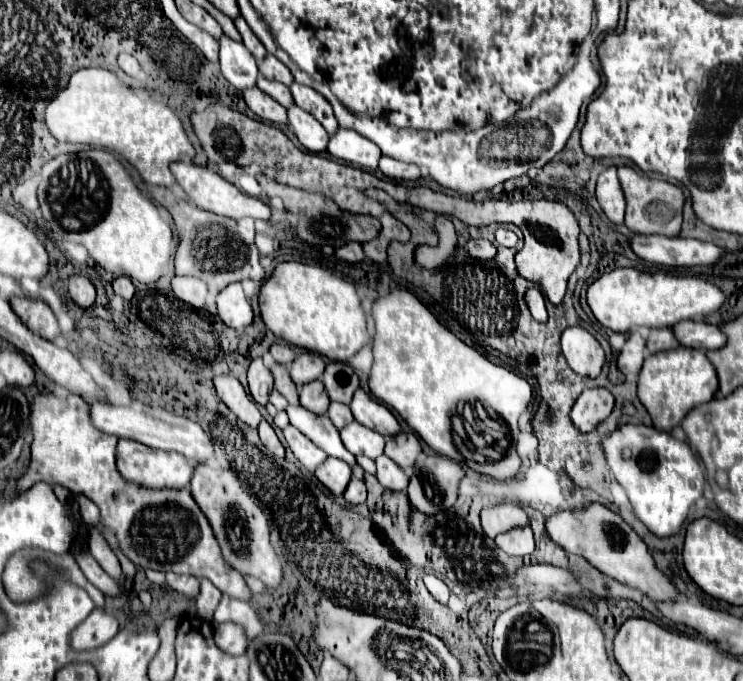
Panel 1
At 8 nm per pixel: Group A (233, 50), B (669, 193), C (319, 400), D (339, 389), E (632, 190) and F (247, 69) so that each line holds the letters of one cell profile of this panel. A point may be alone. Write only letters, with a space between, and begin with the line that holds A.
A F
B E
C
D

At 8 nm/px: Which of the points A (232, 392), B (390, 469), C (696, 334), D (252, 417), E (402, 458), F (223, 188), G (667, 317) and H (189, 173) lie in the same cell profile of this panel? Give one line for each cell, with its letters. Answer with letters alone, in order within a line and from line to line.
A D
B
C
E
F H
G

